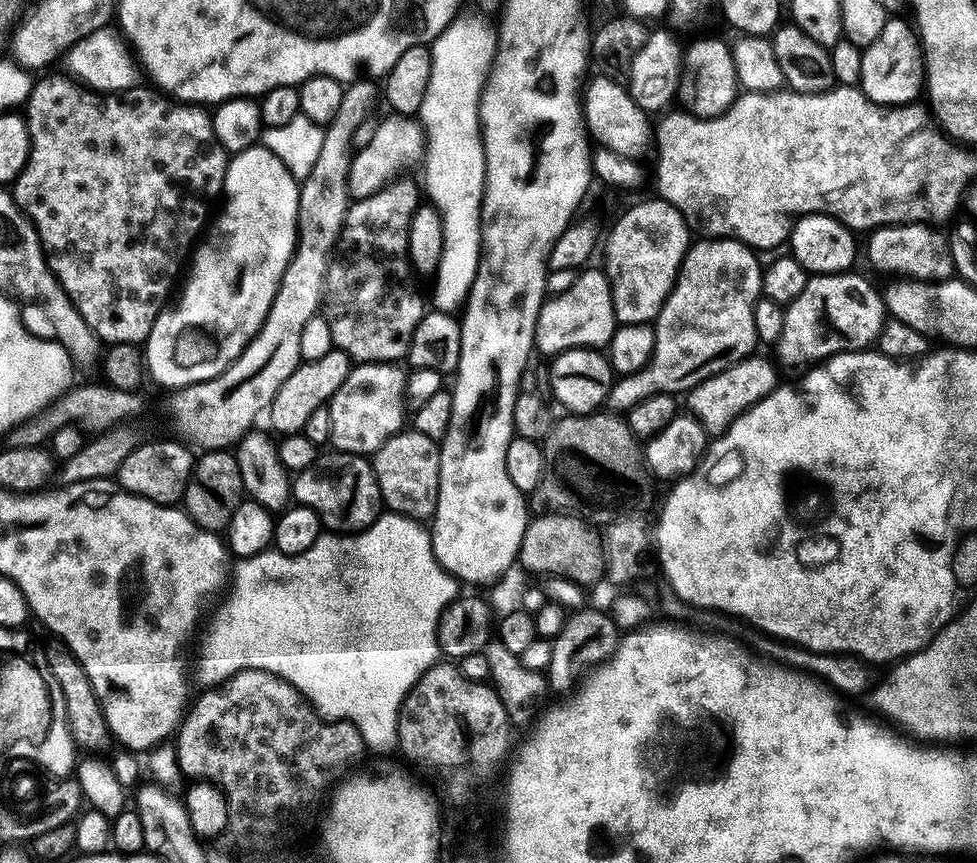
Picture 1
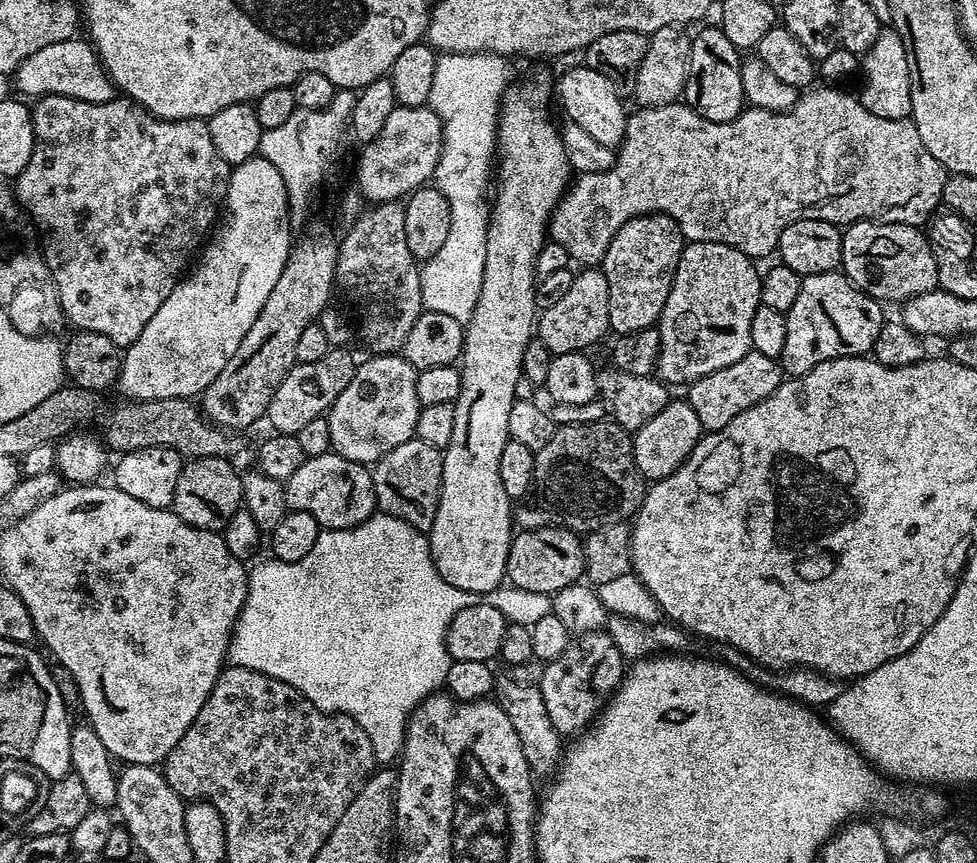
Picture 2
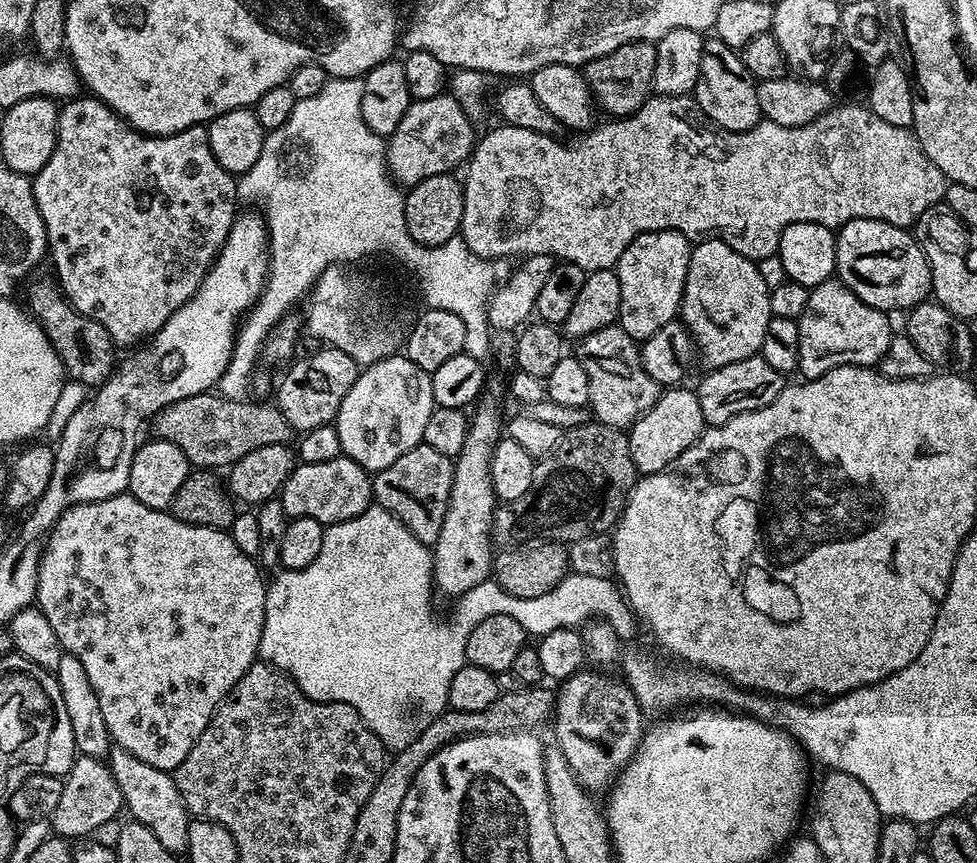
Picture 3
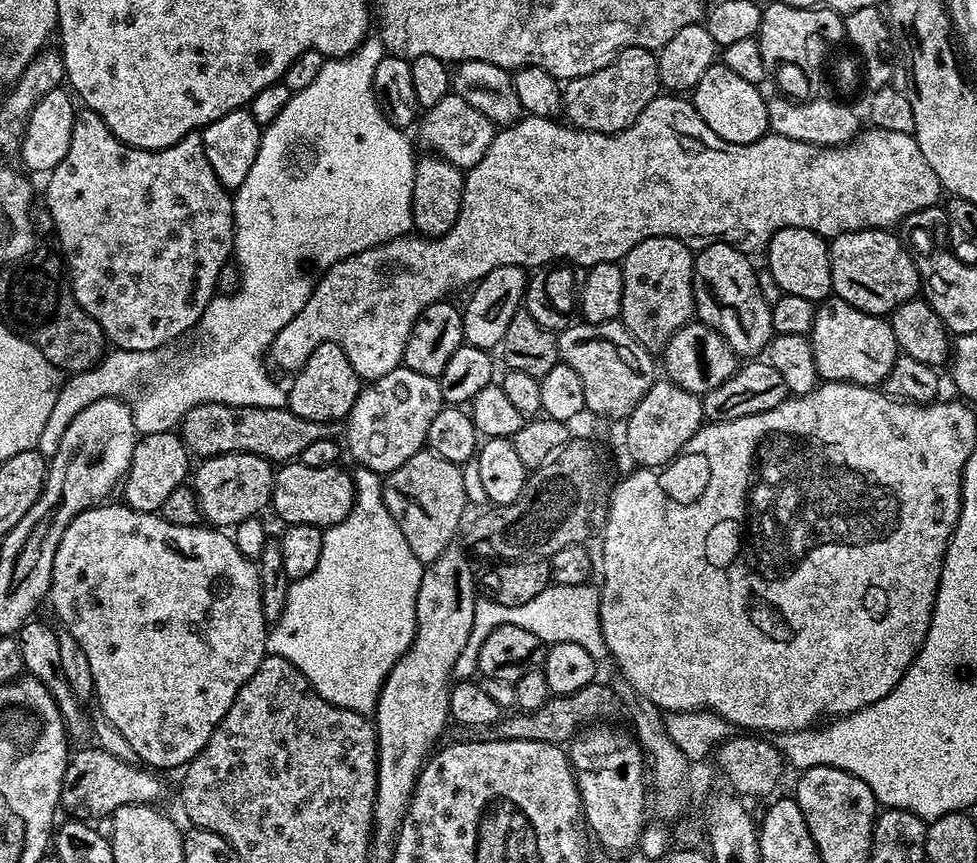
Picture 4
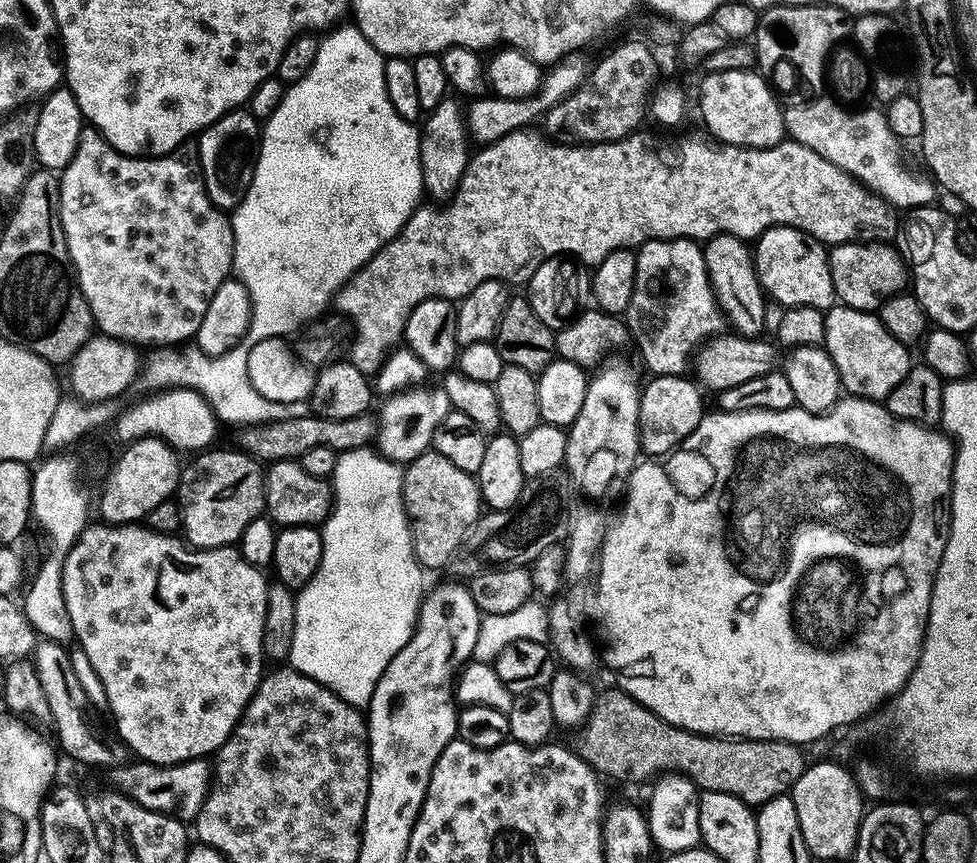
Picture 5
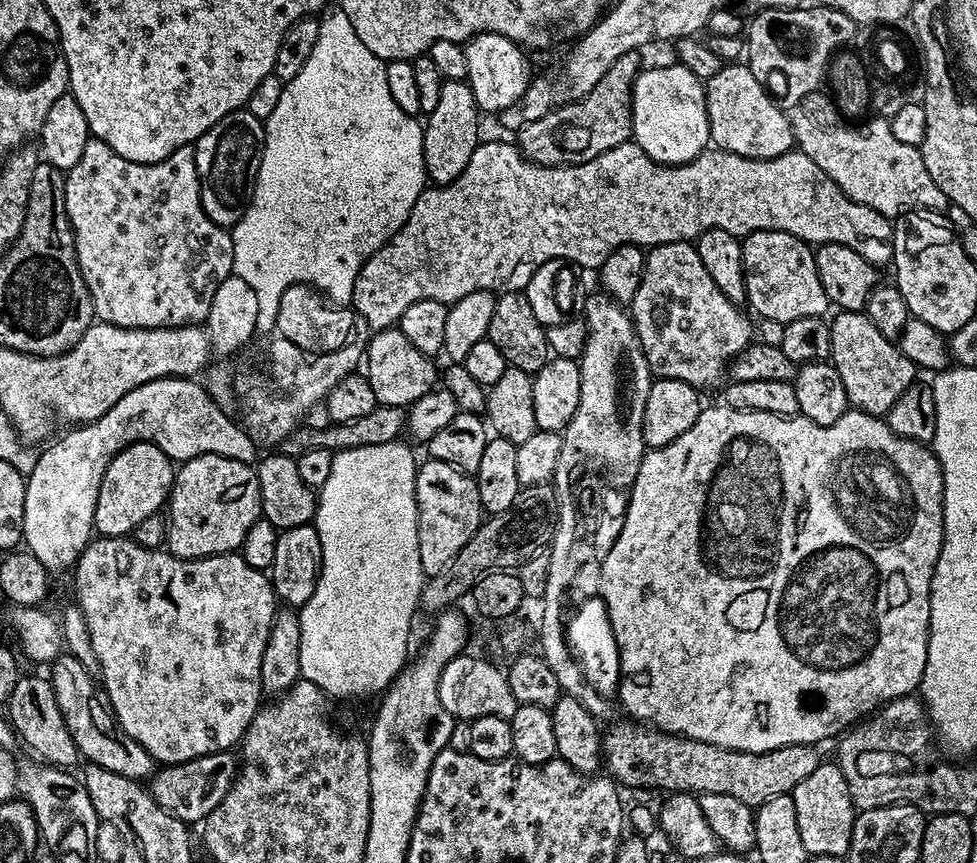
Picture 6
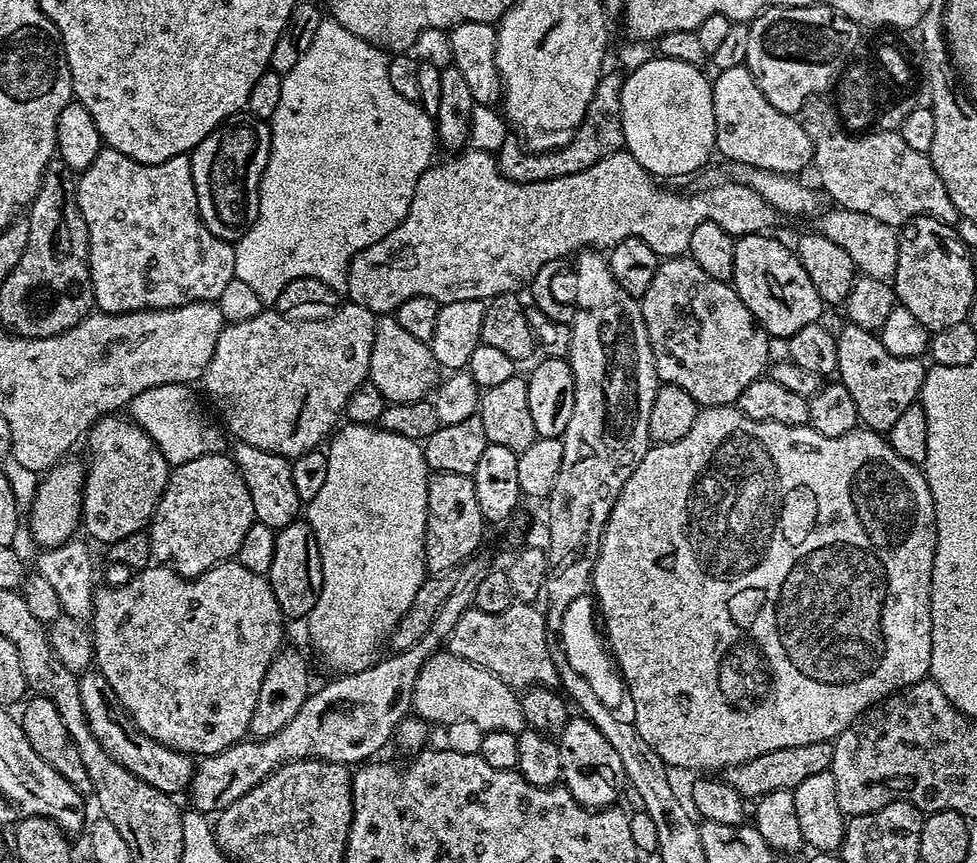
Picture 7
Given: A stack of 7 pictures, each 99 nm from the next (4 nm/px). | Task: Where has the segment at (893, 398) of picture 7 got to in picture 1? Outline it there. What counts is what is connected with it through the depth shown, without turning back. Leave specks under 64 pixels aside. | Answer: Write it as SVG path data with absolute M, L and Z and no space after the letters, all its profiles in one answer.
M849 270L809 275L802 294L798 294L798 298L794 298L784 308L782 332L774 345L777 361L780 359L788 368L796 368L799 364L812 366L835 356L837 352L858 352L867 349L875 341L880 334L880 327L886 323L884 301L879 291L874 292L868 281L855 276L854 273L855 271Z

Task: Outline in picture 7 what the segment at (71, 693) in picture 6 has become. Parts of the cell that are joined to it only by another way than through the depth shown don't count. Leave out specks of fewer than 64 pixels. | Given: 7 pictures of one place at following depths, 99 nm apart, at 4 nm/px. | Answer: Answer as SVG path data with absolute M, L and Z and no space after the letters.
M87 670L79 673L78 695L82 698L82 710L86 710L86 722L90 726L90 734L98 738L102 750L118 762L118 766L124 766L134 774L134 778L142 778L154 790L177 794L189 787L192 776L196 773L196 764L193 757L186 752L178 752L173 748L162 746L160 742L154 742L128 716L128 711L122 706L118 694L114 694L114 686L106 682L106 678L98 670Z

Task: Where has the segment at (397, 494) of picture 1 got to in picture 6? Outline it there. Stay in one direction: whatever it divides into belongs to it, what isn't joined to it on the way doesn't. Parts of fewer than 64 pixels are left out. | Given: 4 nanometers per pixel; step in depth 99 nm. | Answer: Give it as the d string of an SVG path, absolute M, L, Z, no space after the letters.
M425 459L416 469L414 494L418 510L418 558L425 577L444 572L458 558L458 550L474 538L482 523L482 509L478 498L478 486L467 472L459 472L446 462Z

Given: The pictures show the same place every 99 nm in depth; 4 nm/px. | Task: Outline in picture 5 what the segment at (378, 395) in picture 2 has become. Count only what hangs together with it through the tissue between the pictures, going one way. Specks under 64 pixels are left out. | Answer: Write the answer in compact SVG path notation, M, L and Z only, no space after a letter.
M415 386L405 388L403 391L394 392L384 400L380 408L374 444L380 455L387 460L394 460L397 464L407 465L409 460L418 458L423 452L432 447L434 430L446 418L450 405L443 387L426 388Z

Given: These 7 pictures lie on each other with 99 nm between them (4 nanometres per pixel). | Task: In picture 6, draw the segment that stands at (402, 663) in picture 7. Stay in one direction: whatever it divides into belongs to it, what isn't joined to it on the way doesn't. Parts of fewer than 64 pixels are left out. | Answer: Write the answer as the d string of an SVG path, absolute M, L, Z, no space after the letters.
M231 751L211 752L181 764L160 766L150 777L150 791L154 802L174 818L189 826L199 825L222 802L238 775L238 760Z

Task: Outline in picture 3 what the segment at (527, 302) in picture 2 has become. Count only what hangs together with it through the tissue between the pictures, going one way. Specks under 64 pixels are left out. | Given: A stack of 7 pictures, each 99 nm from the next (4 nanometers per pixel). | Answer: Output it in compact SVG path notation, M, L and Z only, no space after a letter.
M487 398L481 399L471 413L466 442L462 446L460 455L455 457L454 482L450 490L450 502L446 510L446 518L442 522L442 530L438 534L432 554L432 578L437 589L440 588L451 598L459 598L469 592L474 586L489 579L494 572L494 537L492 525L498 511L498 501L494 494L494 486L490 482L489 460L497 440L502 436L502 422L500 426L500 412L496 404Z

